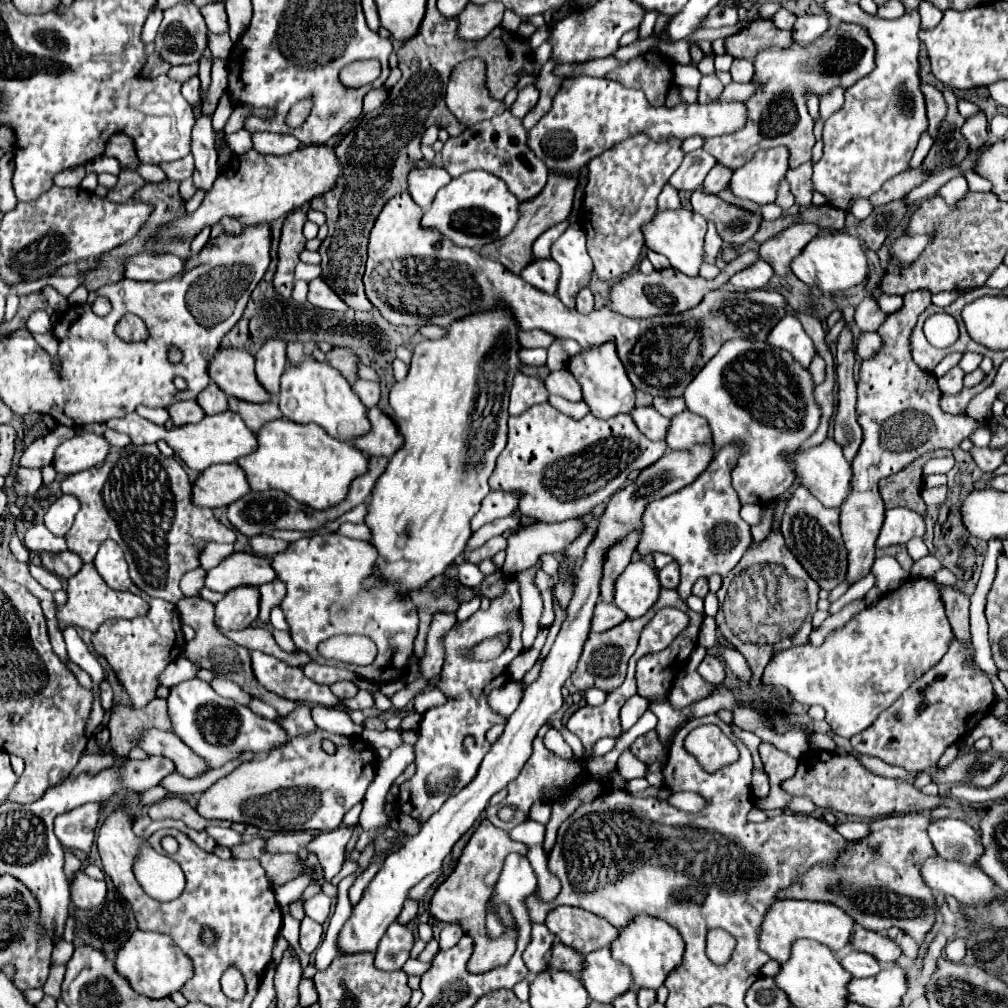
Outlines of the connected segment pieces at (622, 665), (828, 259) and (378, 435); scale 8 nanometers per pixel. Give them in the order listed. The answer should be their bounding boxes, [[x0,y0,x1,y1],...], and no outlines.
[[572,588,684,692],[790,230,868,292],[354,408,402,458]]

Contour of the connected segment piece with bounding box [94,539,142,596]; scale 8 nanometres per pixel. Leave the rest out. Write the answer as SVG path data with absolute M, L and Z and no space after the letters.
M105 540L99 547L98 554L94 558L94 566L100 572L102 580L112 590L128 590L128 592L134 592L134 594L142 596L140 590L132 584L132 580L128 576L128 564L122 556L120 546L113 540Z

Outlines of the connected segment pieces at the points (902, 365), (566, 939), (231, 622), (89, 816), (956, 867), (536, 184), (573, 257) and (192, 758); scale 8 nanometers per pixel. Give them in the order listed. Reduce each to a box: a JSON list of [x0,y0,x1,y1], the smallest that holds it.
[[840,290,982,584],[544,906,618,954],[216,588,258,630],[54,802,104,852],[920,854,1006,904],[440,110,548,202],[552,224,592,308],[138,728,204,778]]

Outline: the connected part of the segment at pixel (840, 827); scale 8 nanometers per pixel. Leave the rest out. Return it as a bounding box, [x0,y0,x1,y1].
[834,822,868,840]

